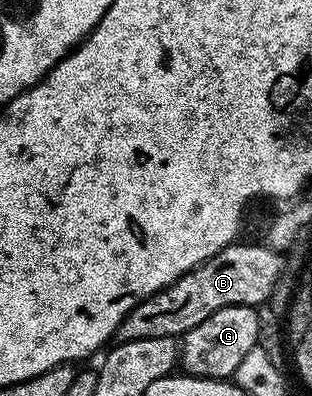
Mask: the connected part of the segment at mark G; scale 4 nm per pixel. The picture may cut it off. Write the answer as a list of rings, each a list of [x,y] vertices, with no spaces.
[[[227,306],[223,310],[215,310],[211,318],[206,318],[204,322],[199,322],[191,330],[187,330],[185,335],[179,340],[179,364],[186,376],[198,376],[204,380],[229,380],[233,372],[243,362],[246,354],[251,354],[259,344],[259,318],[257,308],[247,306]]]

